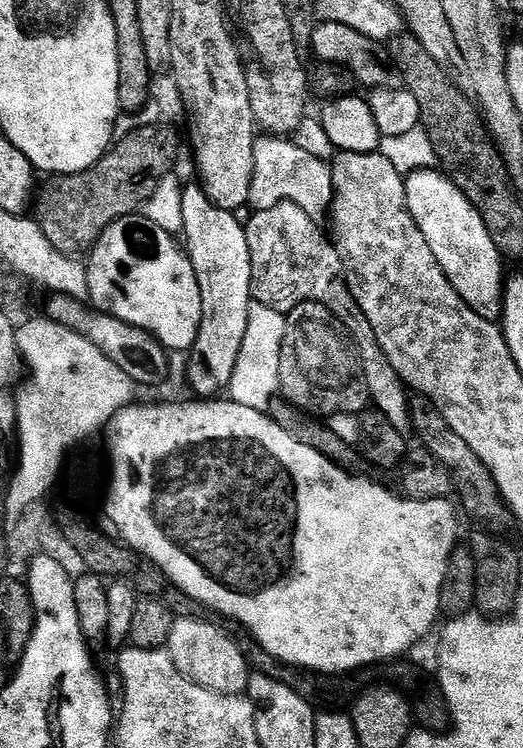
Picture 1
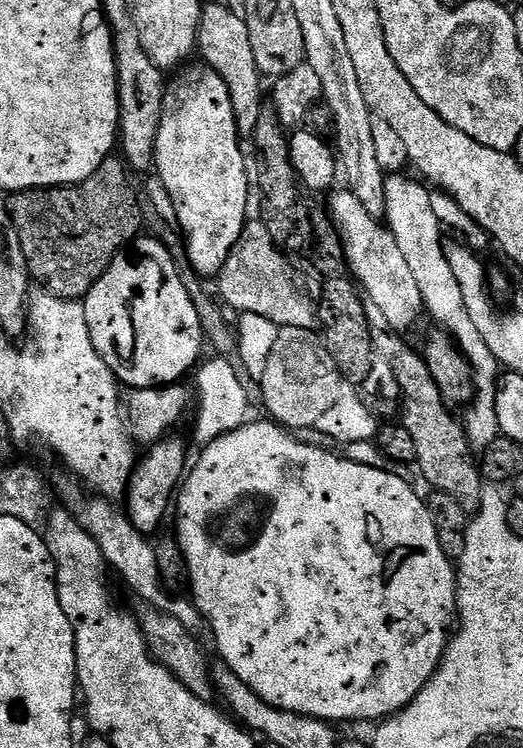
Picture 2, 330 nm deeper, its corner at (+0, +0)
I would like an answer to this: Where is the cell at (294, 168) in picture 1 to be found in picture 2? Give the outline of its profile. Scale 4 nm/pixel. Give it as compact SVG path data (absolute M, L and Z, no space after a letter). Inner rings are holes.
M347 190L335 192L331 193L330 215L336 225L336 233L340 236L340 245L344 248L348 271L353 281L362 289L367 303L382 314L385 325L397 334L404 334L426 312L422 290L418 290L418 282L414 282L410 265L406 263L406 257L392 231L377 217L372 216L370 210L366 210L366 206L358 202L356 195Z

